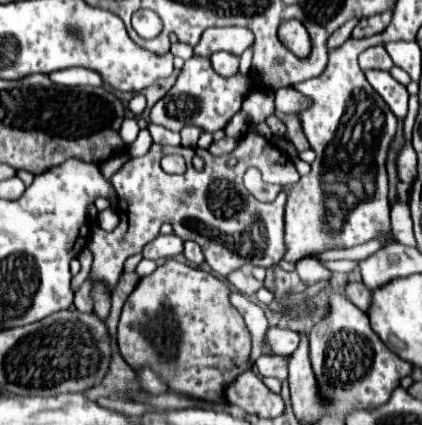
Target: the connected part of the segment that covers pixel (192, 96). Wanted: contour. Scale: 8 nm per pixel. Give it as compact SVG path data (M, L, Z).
M194 56L184 62L182 72L180 72L176 84L170 88L170 92L152 106L150 120L168 130L182 130L188 124L196 124L196 126L204 128L206 132L214 134L230 122L230 118L240 110L242 98L256 88L258 88L258 82L252 74L248 74L248 76L236 74L230 80L226 80L210 68L208 58Z

